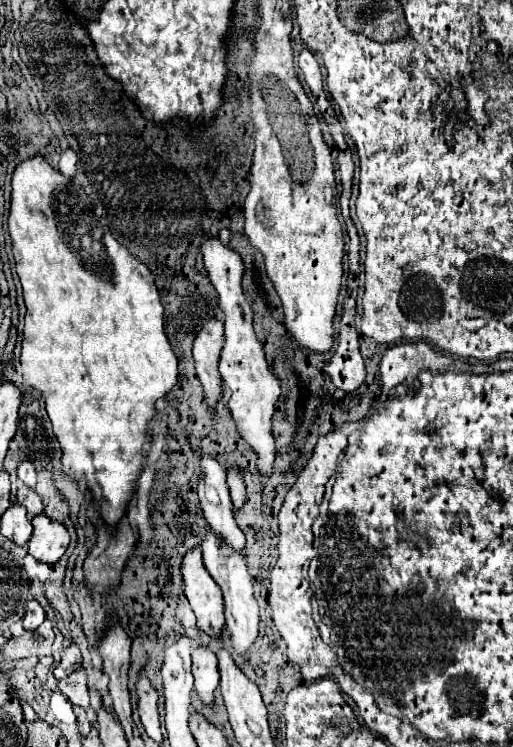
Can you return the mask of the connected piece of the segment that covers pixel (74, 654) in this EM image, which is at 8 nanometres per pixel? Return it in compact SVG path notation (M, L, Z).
M76 644L68 646L62 650L62 660L60 664L54 668L54 676L56 680L62 680L66 676L70 676L72 672L76 672L82 664L82 654L80 654L80 648Z

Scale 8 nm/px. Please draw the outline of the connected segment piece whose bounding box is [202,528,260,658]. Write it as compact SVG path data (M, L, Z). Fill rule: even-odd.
M210 528L202 542L202 554L204 554L206 570L218 582L218 586L222 588L222 594L224 594L224 614L226 614L226 626L230 630L232 648L242 658L248 658L248 650L256 642L256 636L258 636L260 614L258 614L258 604L252 594L252 578L246 568L246 558L244 558L244 554L228 554L228 550L224 550L220 546L220 542L216 542L216 536L210 532Z

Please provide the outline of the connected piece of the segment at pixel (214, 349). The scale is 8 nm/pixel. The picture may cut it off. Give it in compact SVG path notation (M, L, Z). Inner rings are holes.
M212 318L204 322L196 334L194 340L194 362L198 370L198 378L204 386L204 404L208 410L214 412L216 404L222 398L224 386L222 378L218 372L218 362L220 362L220 352L224 346L224 326L218 318Z

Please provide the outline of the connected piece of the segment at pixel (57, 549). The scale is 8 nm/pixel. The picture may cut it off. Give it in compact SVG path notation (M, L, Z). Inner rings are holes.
M44 514L34 516L32 526L34 526L34 532L28 540L28 554L32 554L38 562L56 564L66 552L70 542L66 528Z

